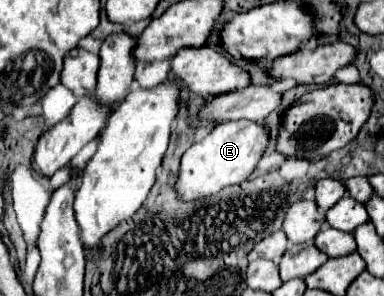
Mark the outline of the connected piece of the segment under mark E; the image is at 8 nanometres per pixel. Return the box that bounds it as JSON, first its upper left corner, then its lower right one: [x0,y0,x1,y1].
[174,120,268,202]

